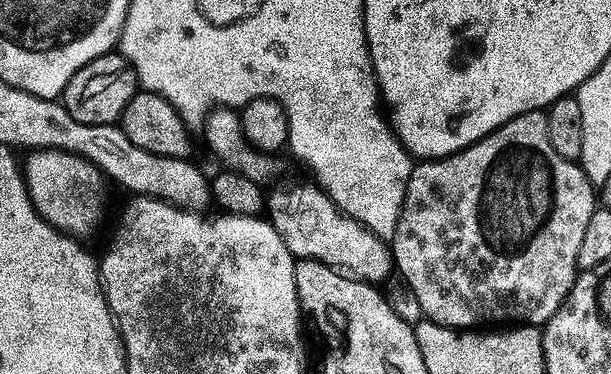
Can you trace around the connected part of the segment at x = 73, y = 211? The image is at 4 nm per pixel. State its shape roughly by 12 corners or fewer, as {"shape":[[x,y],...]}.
{"shape":[[74,153],[25,161],[37,212],[68,237],[93,236],[108,182]]}

